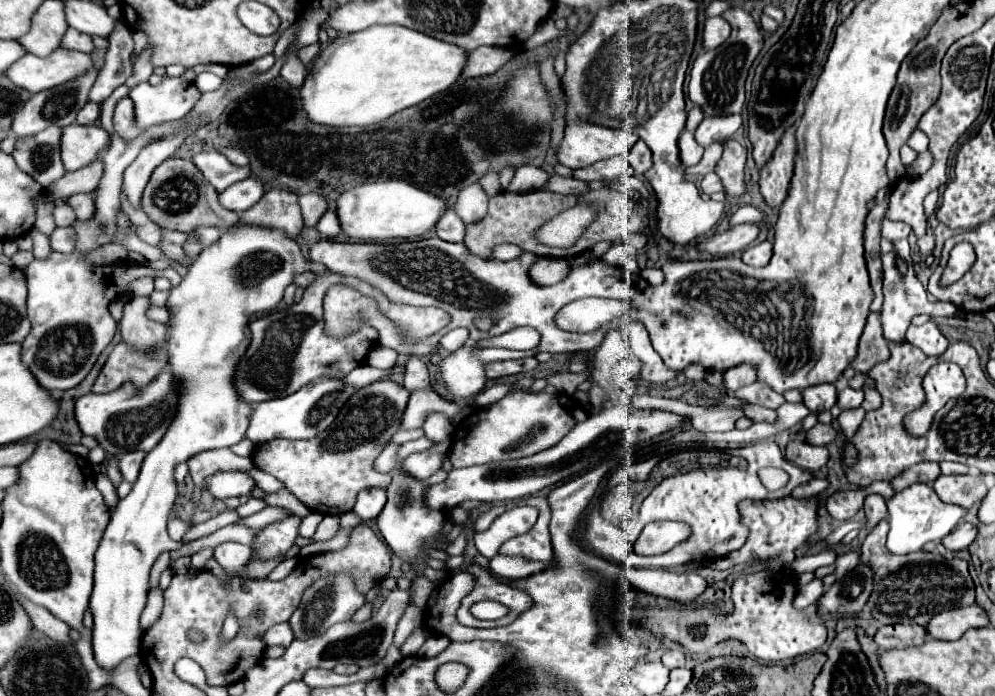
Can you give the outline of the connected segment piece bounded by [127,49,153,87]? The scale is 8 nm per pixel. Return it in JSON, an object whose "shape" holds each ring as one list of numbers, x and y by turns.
{"shape":[[147,49,145,53,141,53,137,57,137,65,133,67,133,75,127,79,129,87,133,87,133,85,137,85,141,81,149,81,151,73,153,73,153,65,149,65,149,53,151,53,151,49]]}

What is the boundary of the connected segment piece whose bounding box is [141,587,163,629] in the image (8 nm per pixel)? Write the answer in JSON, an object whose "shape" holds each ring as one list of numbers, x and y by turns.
{"shape":[[157,587,157,589,151,589,149,593,149,609,145,609,141,615,141,627,147,629,153,623,153,619,161,615,161,609,163,609,163,591,161,587]]}

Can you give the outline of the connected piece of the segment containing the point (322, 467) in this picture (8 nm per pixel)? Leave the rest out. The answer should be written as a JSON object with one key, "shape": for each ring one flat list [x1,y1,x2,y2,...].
{"shape":[[387,379,367,385,345,403,329,429,305,441,273,439,255,445,251,455,253,463,261,471,277,477,311,511,319,511,321,515,351,511,361,489,385,489,389,485,389,475,377,473,373,469,373,461,383,451,389,437,399,429,401,413,405,411,407,401,407,389,395,381]]}

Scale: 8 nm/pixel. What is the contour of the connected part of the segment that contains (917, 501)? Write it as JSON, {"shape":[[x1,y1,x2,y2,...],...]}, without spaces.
{"shape":[[925,483,911,485,899,493,895,493,891,499,887,499,887,521,889,521,889,533,887,533,887,549,891,553,911,553,921,551,925,543,935,541,939,543,947,533,951,533,963,519,965,509,957,505,943,503,937,495,933,495,933,489]]}

